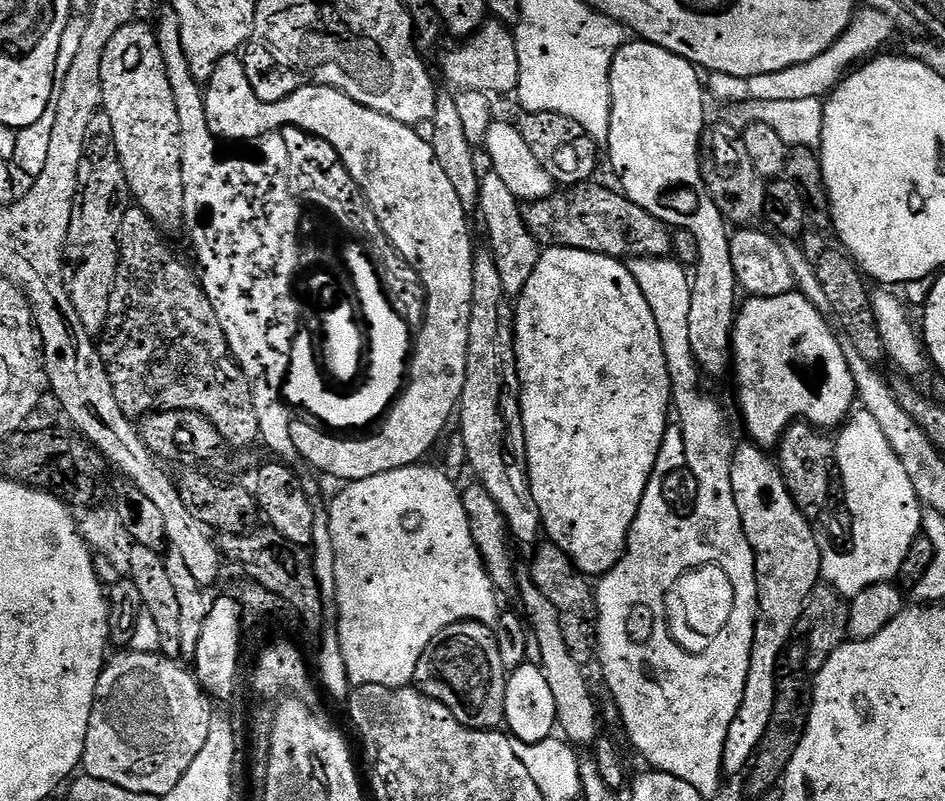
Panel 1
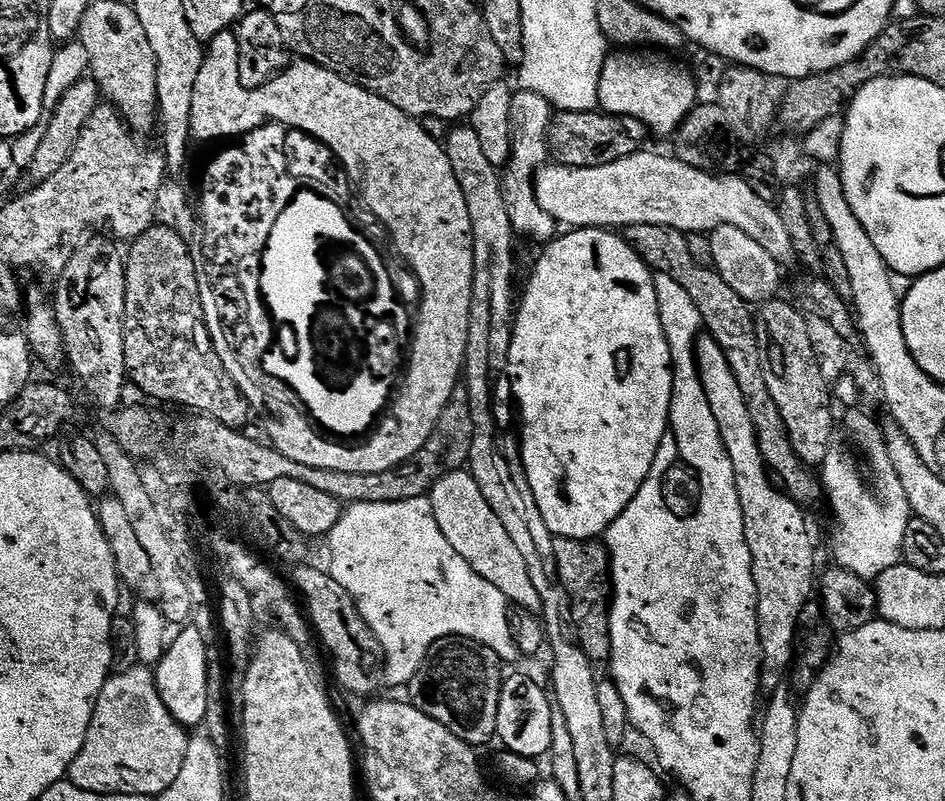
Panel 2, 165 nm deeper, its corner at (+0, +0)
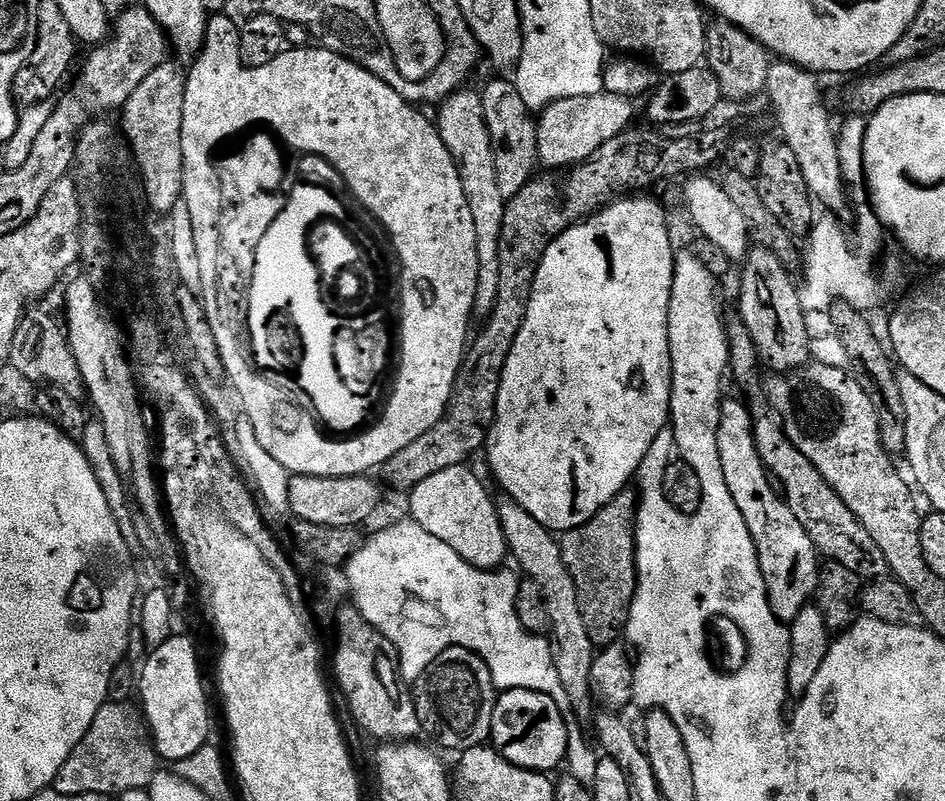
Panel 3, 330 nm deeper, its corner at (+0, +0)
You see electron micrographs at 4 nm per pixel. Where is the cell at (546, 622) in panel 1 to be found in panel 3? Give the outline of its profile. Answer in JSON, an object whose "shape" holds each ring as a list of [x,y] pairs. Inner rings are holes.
{"shape":[[[461,466],[450,470],[438,470],[438,474],[426,478],[426,482],[418,482],[418,486],[412,489],[407,497],[408,508],[412,511],[409,513],[411,519],[415,520],[418,526],[422,526],[422,530],[434,534],[438,542],[446,542],[446,546],[450,546],[450,550],[454,550],[466,562],[470,562],[476,568],[496,570],[503,565],[500,563],[504,559],[507,561],[510,556],[508,543],[502,534],[498,504],[495,499],[492,501],[492,496],[484,489],[483,482],[470,469],[471,467]]]}

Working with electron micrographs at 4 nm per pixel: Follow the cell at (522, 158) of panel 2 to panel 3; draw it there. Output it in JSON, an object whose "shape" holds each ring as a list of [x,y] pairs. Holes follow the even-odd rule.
{"shape":[[[612,92],[555,100],[539,113],[536,120],[539,163],[543,167],[545,164],[548,170],[567,170],[574,164],[581,164],[598,150],[598,146],[610,142],[610,138],[618,133],[628,131],[636,116],[632,104],[635,104],[633,97],[615,96]]]}

